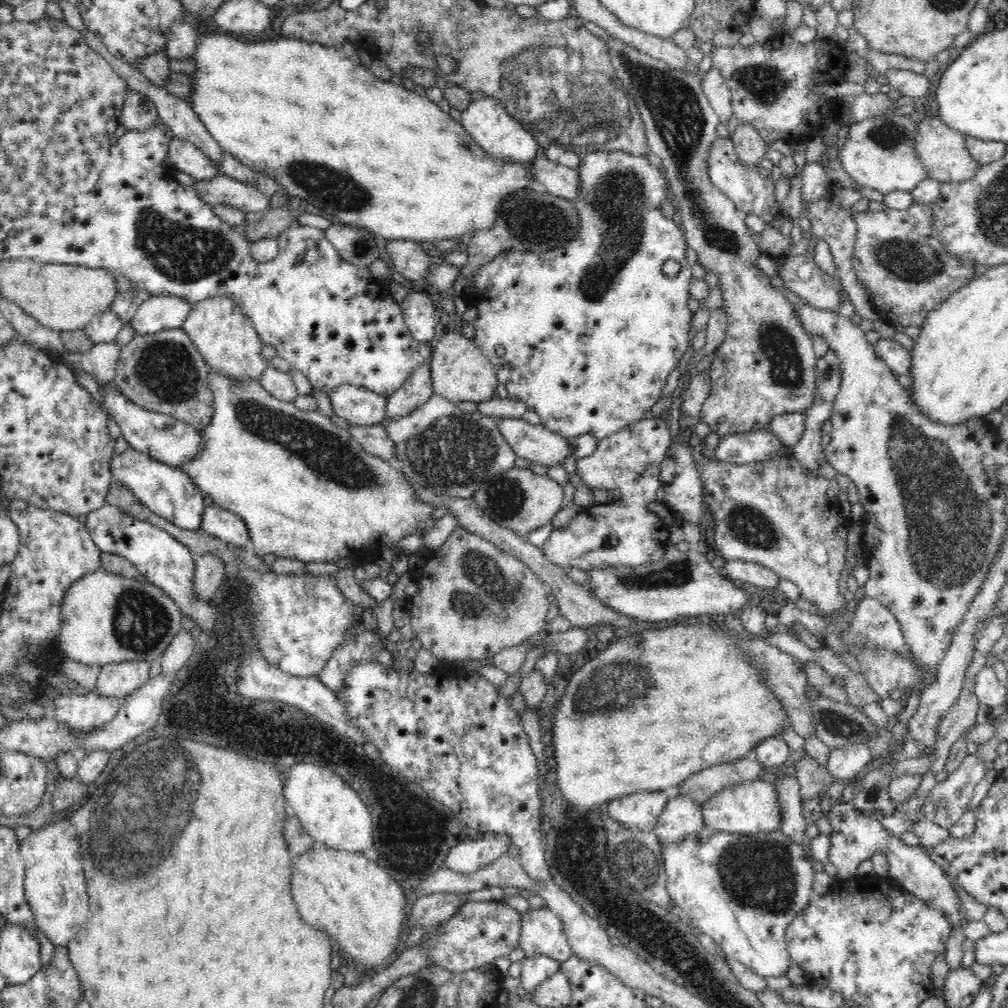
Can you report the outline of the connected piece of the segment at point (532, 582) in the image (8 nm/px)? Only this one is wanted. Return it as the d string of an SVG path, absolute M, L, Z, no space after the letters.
M460 526L448 535L440 548L434 550L433 561L428 562L432 570L430 575L413 574L420 591L407 601L406 608L421 646L430 650L440 662L492 658L500 650L523 644L547 630L549 592L543 580L524 561Z

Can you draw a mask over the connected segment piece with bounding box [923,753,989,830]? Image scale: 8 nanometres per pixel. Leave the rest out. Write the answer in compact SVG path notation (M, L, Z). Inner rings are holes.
M977 753L966 755L955 771L933 786L923 806L925 818L950 830L968 810L972 793L988 770Z

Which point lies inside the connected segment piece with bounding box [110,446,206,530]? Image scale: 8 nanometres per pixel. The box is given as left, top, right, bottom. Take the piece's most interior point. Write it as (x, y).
(168, 492)

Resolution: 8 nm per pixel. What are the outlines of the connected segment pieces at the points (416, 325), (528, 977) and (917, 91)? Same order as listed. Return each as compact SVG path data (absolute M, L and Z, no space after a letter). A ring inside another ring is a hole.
M409 292L399 304L414 340L434 343L434 302L422 292Z
M534 955L521 962L521 986L531 996L533 990L554 972L561 970L560 962L548 955Z
M888 69L882 72L891 90L900 91L902 97L909 100L916 97L926 97L930 92L931 81L923 73L910 70Z

